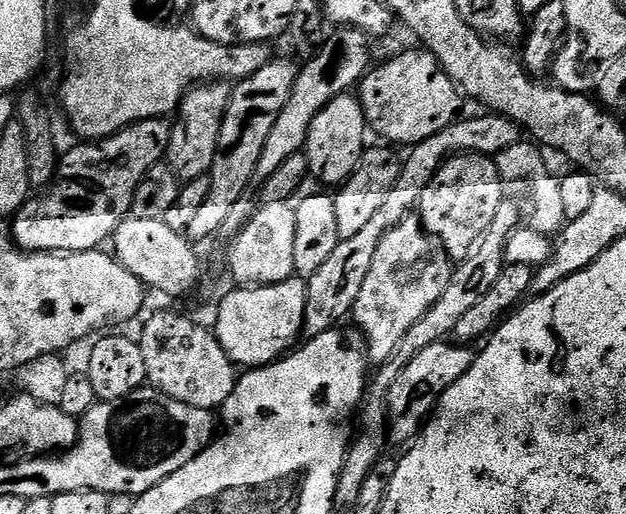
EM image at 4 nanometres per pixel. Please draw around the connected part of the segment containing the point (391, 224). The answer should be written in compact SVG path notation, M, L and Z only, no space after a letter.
M496 113L484 114L478 119L458 118L456 123L447 125L447 129L408 148L409 156L407 154L404 156L399 181L395 181L395 189L387 193L381 208L371 216L371 222L360 233L355 233L355 237L347 237L341 240L339 245L335 245L335 250L327 262L319 268L319 273L315 273L306 282L307 309L303 328L306 336L327 333L344 324L341 323L344 319L350 318L355 301L359 301L359 289L363 289L363 281L367 281L367 272L371 270L371 260L375 257L375 249L379 249L379 241L383 241L385 234L395 229L395 225L410 218L411 213L418 210L423 189L431 185L437 170L445 164L446 159L462 153L496 157L503 149L522 142L522 128L512 119Z

